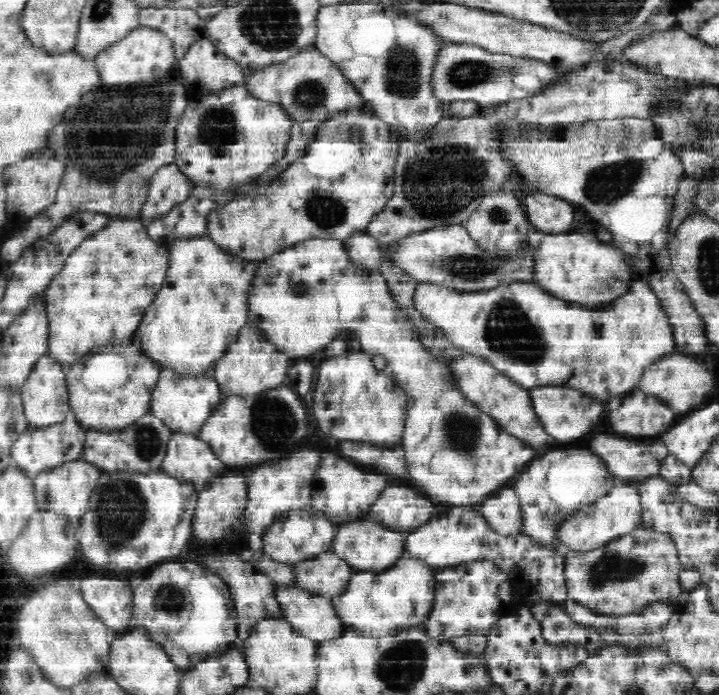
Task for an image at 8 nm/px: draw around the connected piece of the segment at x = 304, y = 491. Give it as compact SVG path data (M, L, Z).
M302 445L292 452L290 456L275 461L274 464L264 464L252 467L247 474L249 480L249 491L247 494L245 520L246 532L264 536L266 528L278 520L278 516L290 512L296 508L309 509L313 476L320 466L321 456L316 448L304 448Z

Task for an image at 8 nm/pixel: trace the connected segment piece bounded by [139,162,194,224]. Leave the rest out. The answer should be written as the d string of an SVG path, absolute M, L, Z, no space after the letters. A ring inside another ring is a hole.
M174 162L161 166L152 176L143 198L141 220L149 224L153 219L162 217L176 204L188 199L193 188L189 177Z

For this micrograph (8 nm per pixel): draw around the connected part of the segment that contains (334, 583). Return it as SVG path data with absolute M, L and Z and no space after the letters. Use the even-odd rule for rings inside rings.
M332 550L314 559L300 560L293 567L298 587L328 599L340 596L354 573L354 569Z

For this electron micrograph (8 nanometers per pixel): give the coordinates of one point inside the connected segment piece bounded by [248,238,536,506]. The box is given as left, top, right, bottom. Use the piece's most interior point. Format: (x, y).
(438, 415)

